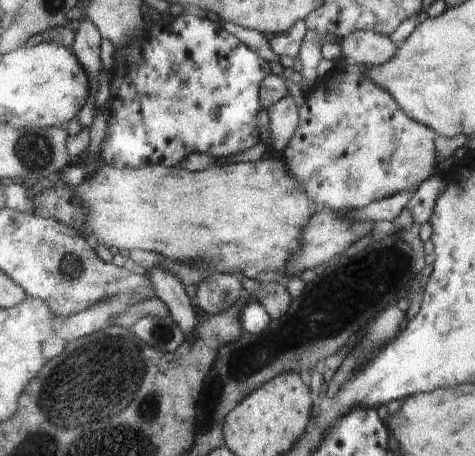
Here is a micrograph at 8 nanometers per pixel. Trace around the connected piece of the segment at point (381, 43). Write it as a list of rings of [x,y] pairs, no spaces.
[[[356,31],[341,38],[338,44],[344,65],[365,66],[386,64],[397,51],[389,37],[367,31]]]

